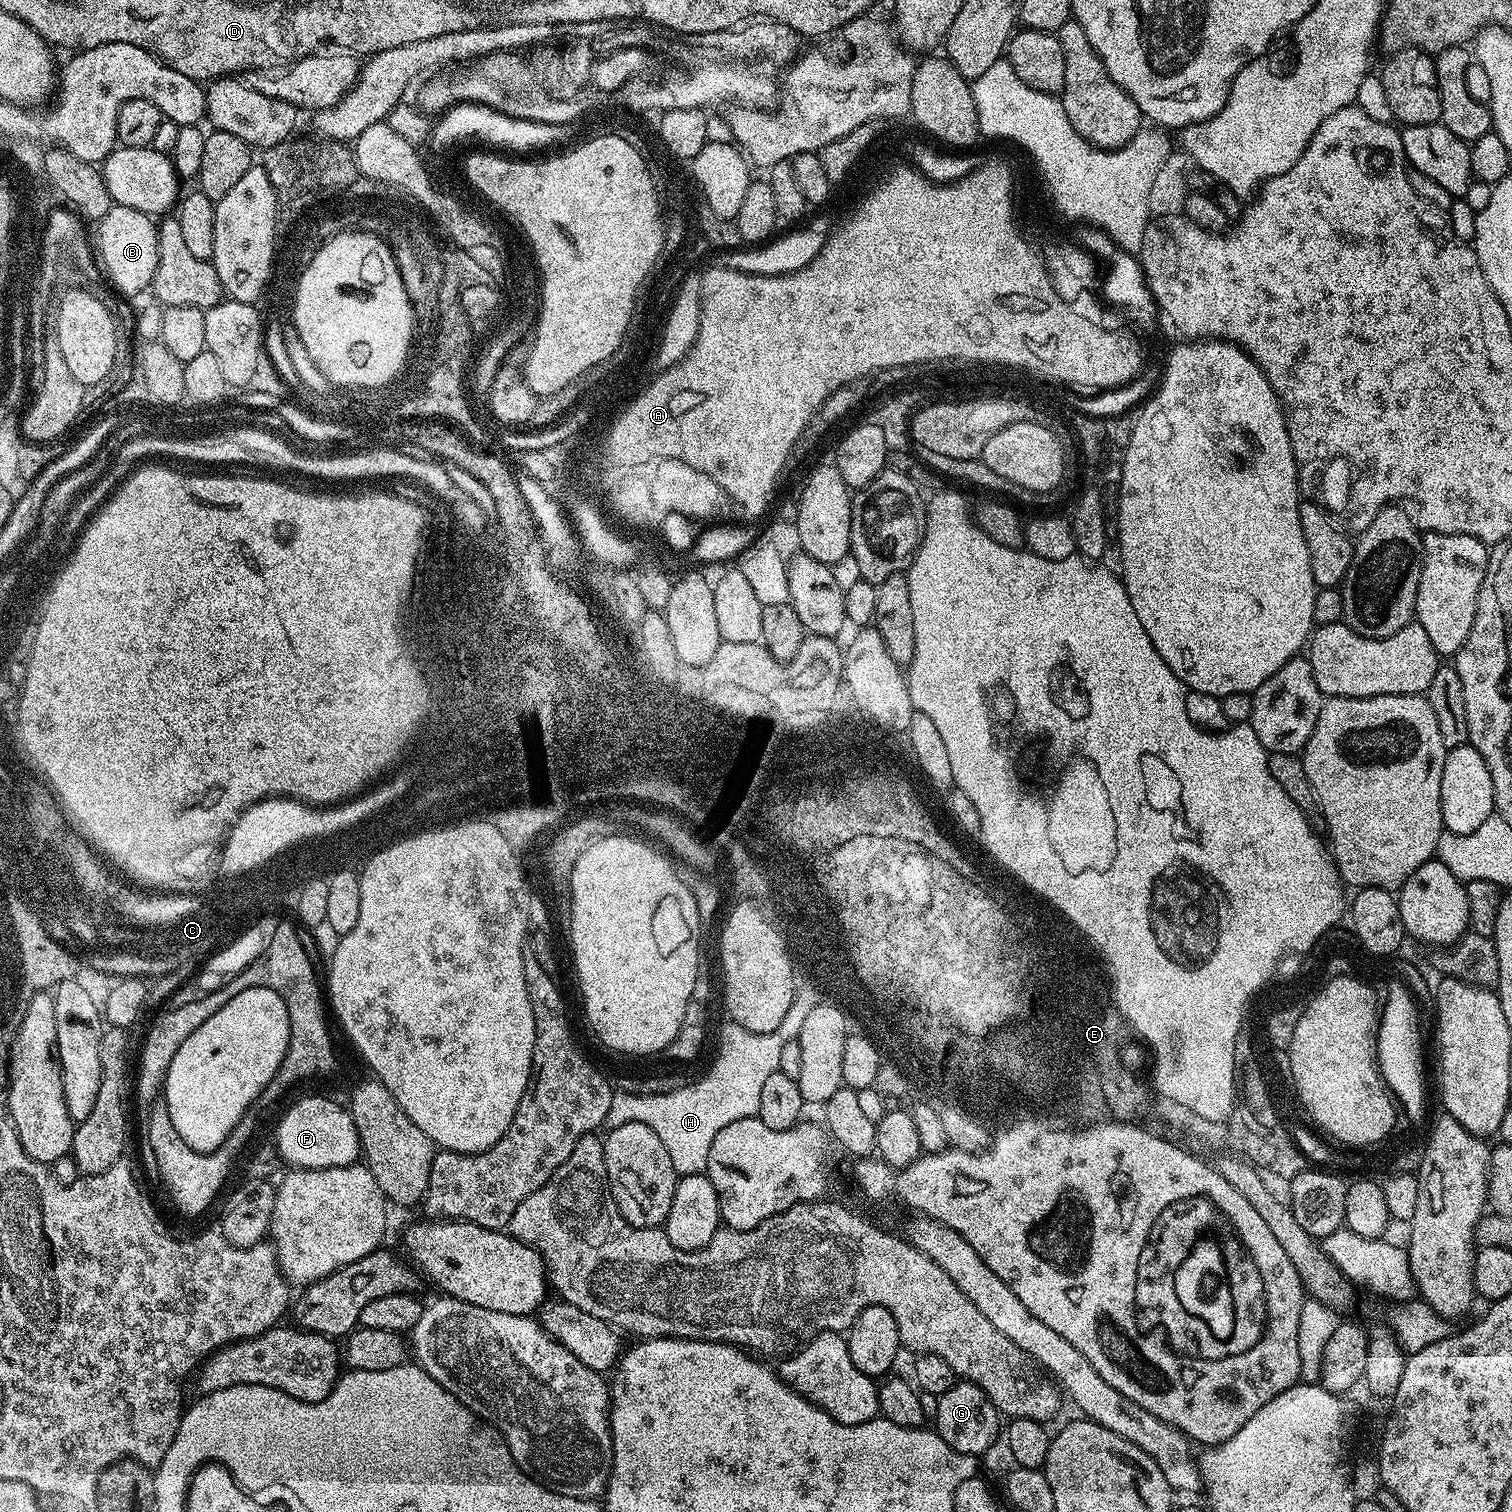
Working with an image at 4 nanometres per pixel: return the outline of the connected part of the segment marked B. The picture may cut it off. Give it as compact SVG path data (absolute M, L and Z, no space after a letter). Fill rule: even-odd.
M113 204L111 210L98 222L100 233L96 240L100 243L100 260L108 271L111 287L125 298L139 297L149 291L154 270L158 266L157 221L145 212L130 210L130 206Z

